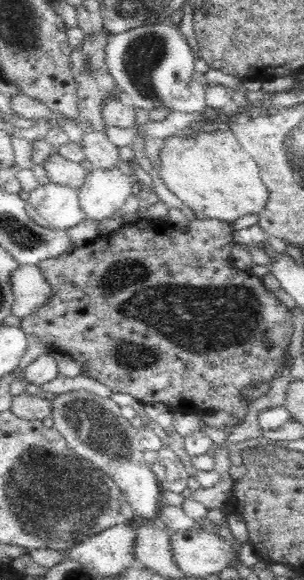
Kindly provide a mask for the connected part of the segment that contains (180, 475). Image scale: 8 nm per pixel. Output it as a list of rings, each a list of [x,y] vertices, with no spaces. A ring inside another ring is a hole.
[[[162,446],[156,460],[149,467],[162,491],[170,490],[170,492],[182,494],[186,490],[189,475],[182,461],[170,446]]]

